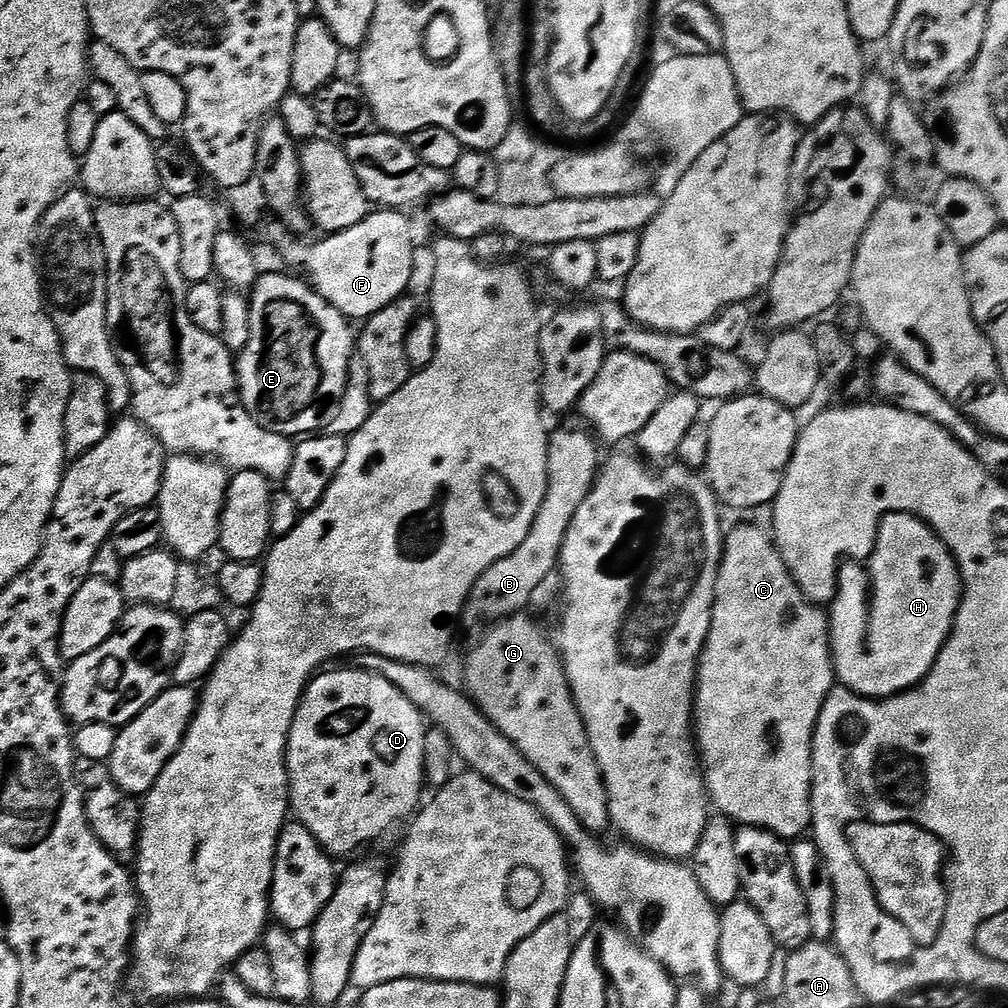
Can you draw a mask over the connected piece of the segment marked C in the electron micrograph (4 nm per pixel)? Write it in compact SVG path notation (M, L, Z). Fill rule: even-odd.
M740 524L724 537L724 559L720 561L716 579L716 601L712 611L712 625L696 669L694 739L698 745L704 782L715 811L721 816L728 817L737 825L758 826L791 842L803 837L812 827L812 735L816 733L816 723L822 706L834 687L830 620L823 607L813 604L811 600L805 600L786 562L780 556L780 551L776 549L773 537L767 531L765 532L756 524Z

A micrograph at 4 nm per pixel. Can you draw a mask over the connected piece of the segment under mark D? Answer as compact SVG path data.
M355 666L340 668L337 672L328 671L332 670L321 671L312 677L308 683L308 689L304 691L304 696L300 699L300 705L294 714L294 722L290 726L288 753L286 754L290 812L299 824L306 826L306 830L310 830L310 834L314 834L314 838L318 838L318 842L328 851L329 856L341 858L340 856L353 855L352 857L355 857L357 855L355 852L363 844L372 844L375 840L382 839L391 828L398 827L403 820L411 821L421 807L420 791L425 791L426 788L424 778L426 721L424 715L414 706L414 702L410 702L410 698L406 698L406 694L402 694L402 690L398 690L398 686L390 686L390 682L386 682L386 678L373 672L362 672Z

